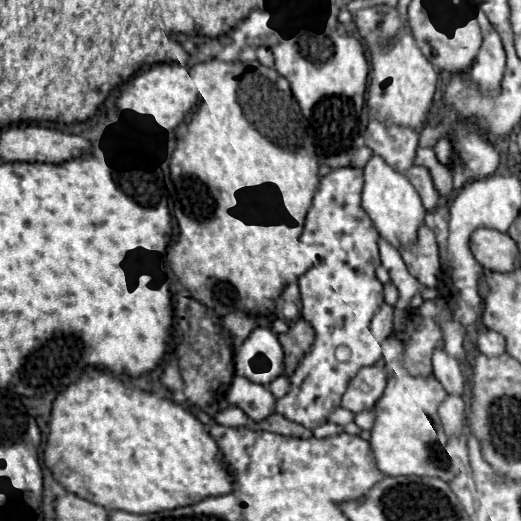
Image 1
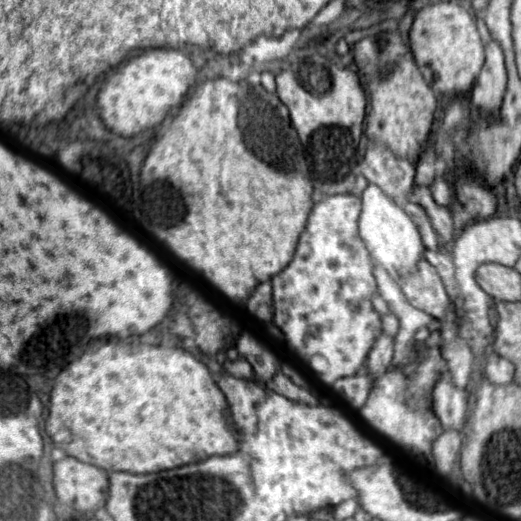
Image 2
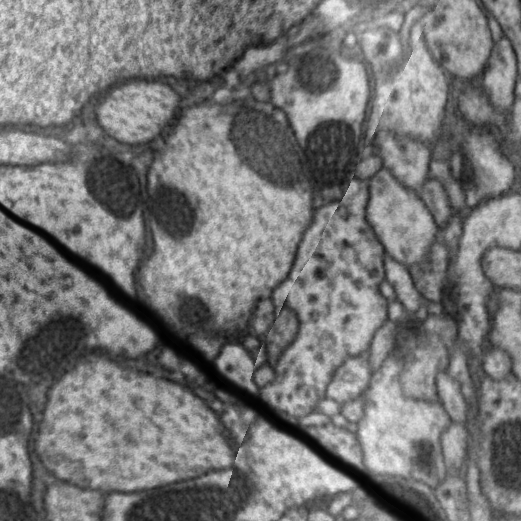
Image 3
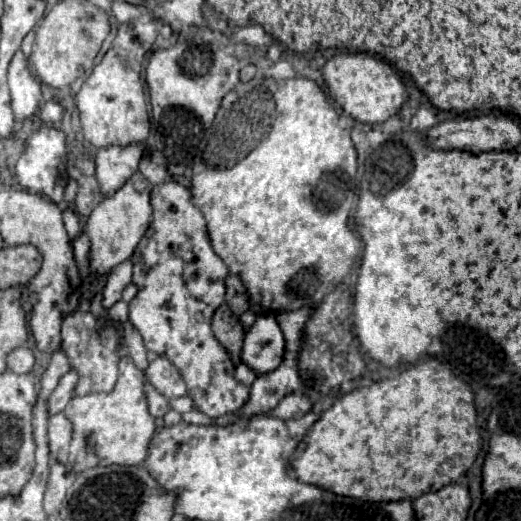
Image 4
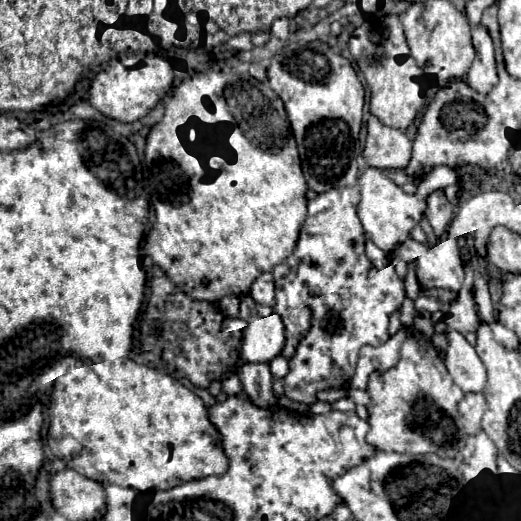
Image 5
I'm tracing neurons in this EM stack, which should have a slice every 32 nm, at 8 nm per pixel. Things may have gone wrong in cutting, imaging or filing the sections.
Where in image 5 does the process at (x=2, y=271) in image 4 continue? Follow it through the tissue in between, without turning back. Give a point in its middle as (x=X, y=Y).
(x=507, y=249)

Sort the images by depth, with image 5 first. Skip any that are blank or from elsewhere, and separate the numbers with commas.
5, 2, 1, 3, 4

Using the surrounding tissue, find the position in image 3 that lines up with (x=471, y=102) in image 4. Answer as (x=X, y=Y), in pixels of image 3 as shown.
(x=33, y=118)

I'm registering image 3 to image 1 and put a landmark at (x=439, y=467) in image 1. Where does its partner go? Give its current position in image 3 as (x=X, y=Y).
(x=424, y=470)

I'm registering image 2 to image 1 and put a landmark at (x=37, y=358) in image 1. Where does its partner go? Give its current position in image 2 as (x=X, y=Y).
(x=40, y=342)

